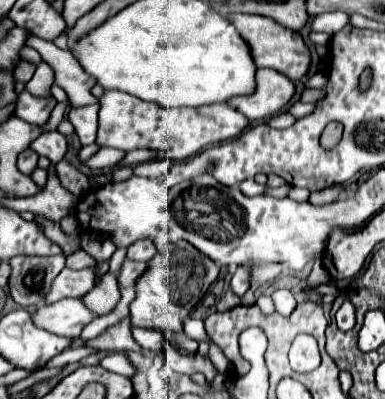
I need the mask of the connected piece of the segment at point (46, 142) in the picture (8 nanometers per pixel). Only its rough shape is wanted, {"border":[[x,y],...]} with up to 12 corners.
{"border":[[57,130],[43,132],[31,146],[53,166],[67,154],[67,140]]}

